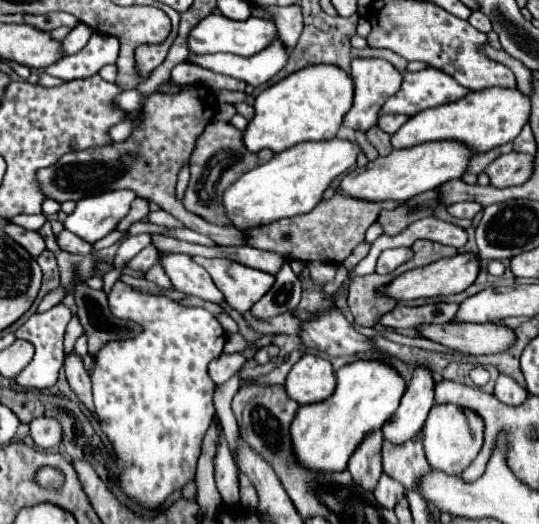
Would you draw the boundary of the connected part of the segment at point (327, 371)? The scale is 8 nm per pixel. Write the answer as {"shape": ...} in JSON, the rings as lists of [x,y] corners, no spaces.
{"shape":[[[306,353],[290,369],[286,377],[288,395],[300,405],[310,405],[328,399],[334,393],[336,377],[328,359]]]}

